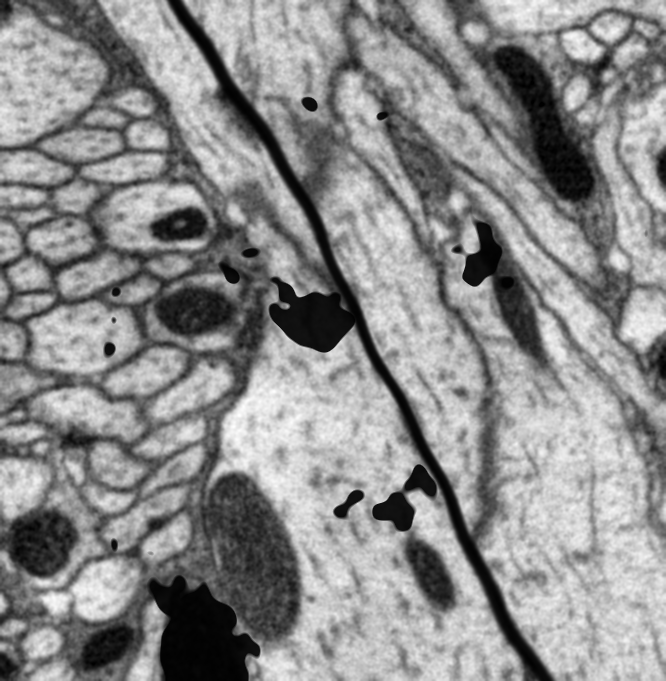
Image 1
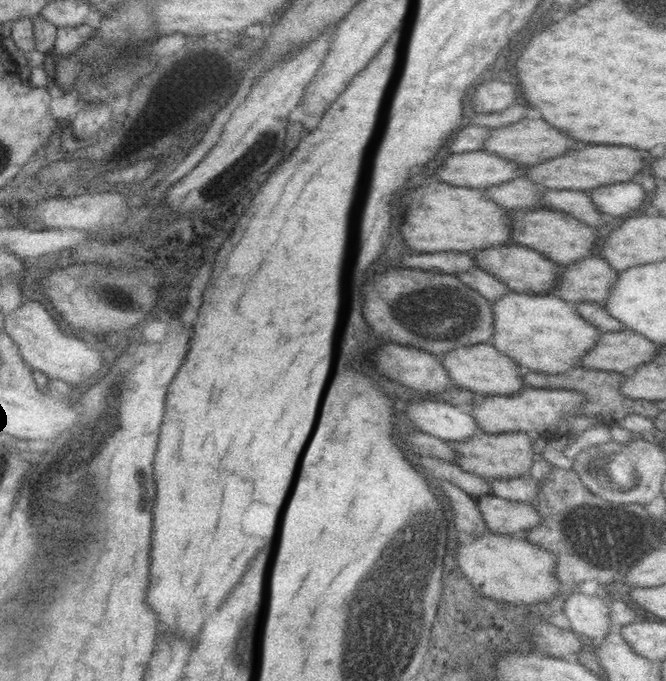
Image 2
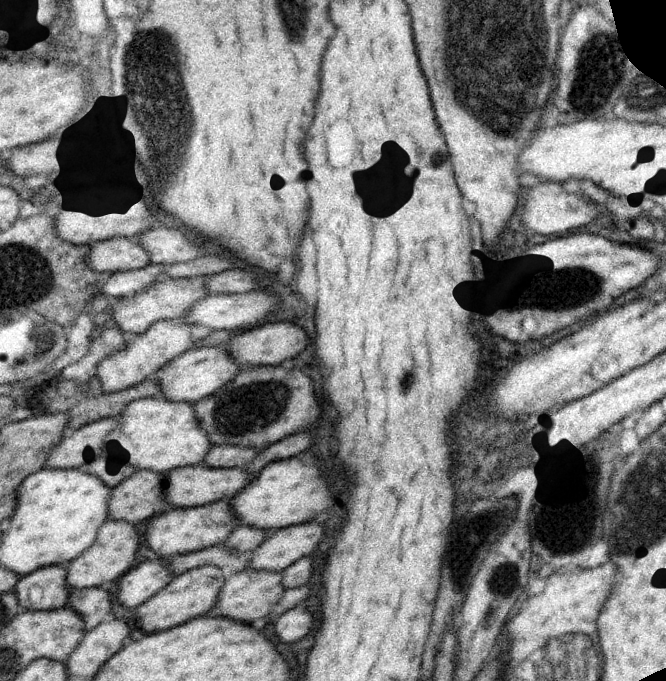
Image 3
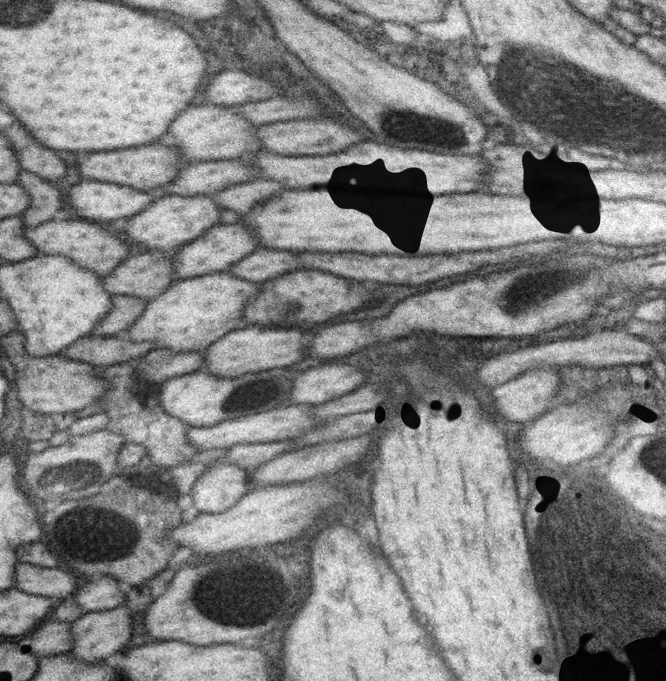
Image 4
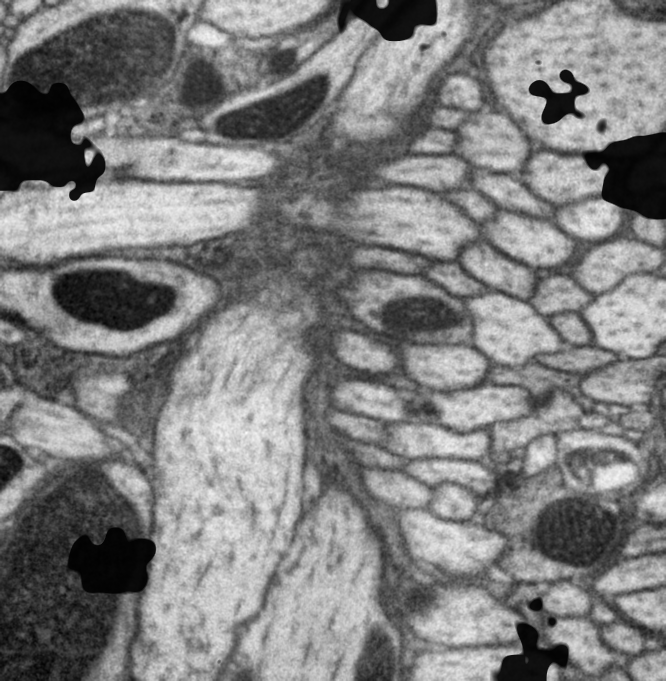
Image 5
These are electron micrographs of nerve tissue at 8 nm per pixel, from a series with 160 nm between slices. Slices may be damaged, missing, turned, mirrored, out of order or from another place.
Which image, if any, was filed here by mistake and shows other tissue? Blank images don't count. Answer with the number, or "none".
none

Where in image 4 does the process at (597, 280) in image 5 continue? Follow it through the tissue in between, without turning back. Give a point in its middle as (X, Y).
(87, 247)

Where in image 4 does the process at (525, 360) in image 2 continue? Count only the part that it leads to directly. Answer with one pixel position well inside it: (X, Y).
(195, 314)

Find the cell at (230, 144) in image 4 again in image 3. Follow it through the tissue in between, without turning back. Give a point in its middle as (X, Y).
(246, 595)

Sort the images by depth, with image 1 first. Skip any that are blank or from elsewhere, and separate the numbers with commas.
1, 2, 3, 5, 4

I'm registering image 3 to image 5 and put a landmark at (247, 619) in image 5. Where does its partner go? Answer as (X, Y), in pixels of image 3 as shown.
(314, 52)

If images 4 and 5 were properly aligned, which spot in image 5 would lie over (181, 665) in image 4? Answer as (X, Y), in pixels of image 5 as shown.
(466, 664)

